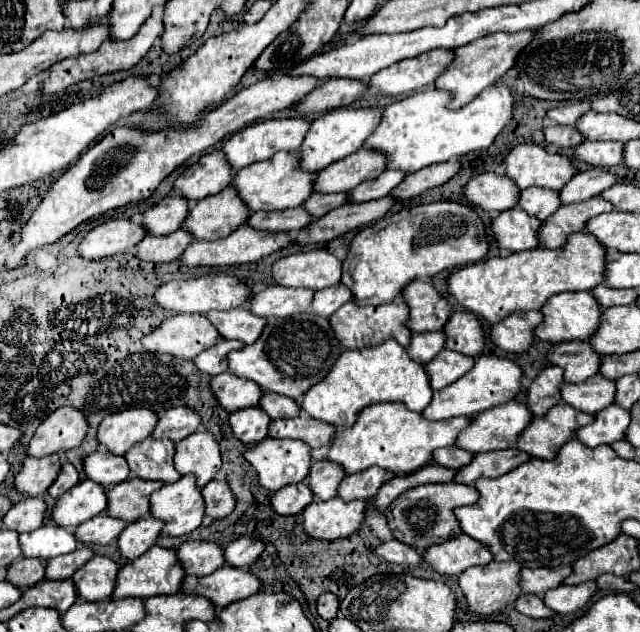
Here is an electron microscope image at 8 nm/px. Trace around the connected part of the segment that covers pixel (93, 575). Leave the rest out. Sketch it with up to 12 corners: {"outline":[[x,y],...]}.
{"outline":[[92,557],[72,575],[78,597],[104,601],[118,565]]}

